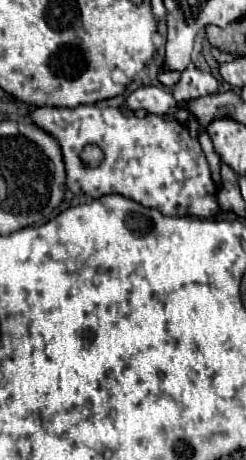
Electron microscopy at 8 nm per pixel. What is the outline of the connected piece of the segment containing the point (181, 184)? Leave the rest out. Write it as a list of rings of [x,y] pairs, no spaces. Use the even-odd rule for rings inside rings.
[[[84,104],[78,108],[50,108],[40,106],[30,112],[32,122],[40,126],[40,130],[48,132],[56,138],[62,150],[64,166],[66,166],[66,186],[74,194],[86,194],[90,198],[102,198],[104,194],[122,194],[132,198],[134,202],[156,208],[164,216],[200,216],[200,218],[214,218],[220,212],[218,204],[218,184],[212,180],[210,166],[206,156],[196,138],[184,128],[178,120],[166,120],[158,114],[146,114],[144,118],[124,116],[122,108],[106,106],[98,108],[96,104]],[[86,144],[96,144],[104,152],[104,160],[98,166],[88,166],[82,162],[80,152]]]

